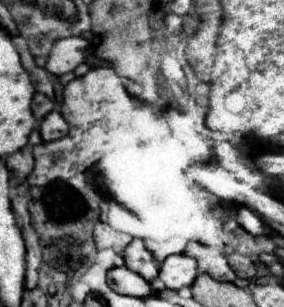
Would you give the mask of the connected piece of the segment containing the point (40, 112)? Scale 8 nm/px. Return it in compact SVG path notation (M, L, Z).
M35 93L33 103L31 103L31 109L33 109L33 113L35 113L35 119L41 121L49 111L55 109L55 103L53 103L47 95L43 95L43 93Z

